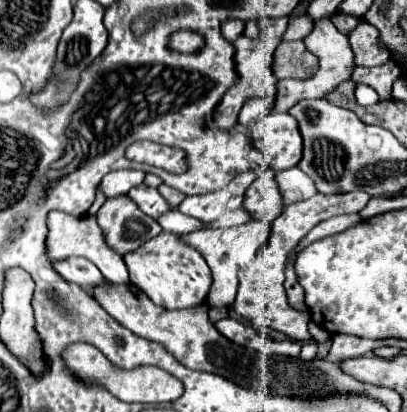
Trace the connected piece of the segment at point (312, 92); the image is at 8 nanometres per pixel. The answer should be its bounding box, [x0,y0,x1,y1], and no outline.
[275,18,355,112]

